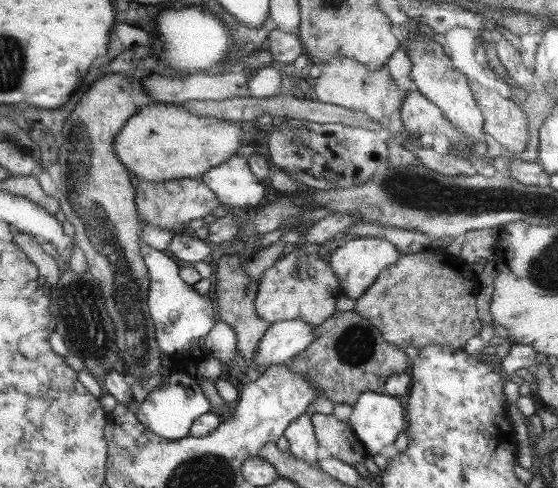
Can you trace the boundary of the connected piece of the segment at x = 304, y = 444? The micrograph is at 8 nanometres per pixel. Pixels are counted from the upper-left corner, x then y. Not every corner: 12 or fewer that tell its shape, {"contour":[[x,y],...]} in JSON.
{"contour":[[310,413],[300,415],[285,435],[291,454],[318,467],[319,444]]}

